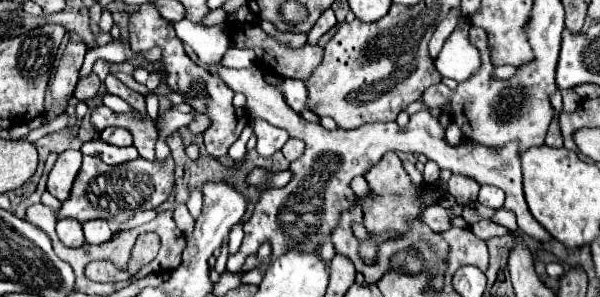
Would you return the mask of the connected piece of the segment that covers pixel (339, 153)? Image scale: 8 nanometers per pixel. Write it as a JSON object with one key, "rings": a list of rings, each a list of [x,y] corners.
{"rings":[[[222,62],[210,66],[234,92],[242,92],[248,100],[246,110],[254,118],[262,118],[272,126],[284,128],[292,138],[302,138],[306,142],[306,152],[300,160],[290,164],[292,180],[284,188],[270,188],[260,192],[260,198],[254,206],[250,220],[244,224],[244,240],[242,248],[236,256],[228,258],[228,270],[238,272],[244,260],[258,252],[262,242],[272,244],[272,260],[280,258],[284,252],[296,250],[306,254],[318,254],[318,244],[334,232],[340,222],[344,210],[352,210],[356,206],[356,194],[350,188],[352,178],[364,176],[386,152],[412,152],[426,154],[426,158],[434,160],[442,170],[450,170],[452,174],[460,174],[476,180],[478,184],[494,184],[504,190],[506,202],[502,208],[516,214],[518,228],[532,236],[538,242],[550,242],[552,236],[534,220],[530,214],[524,192],[522,192],[522,168],[518,156],[518,143],[509,142],[500,152],[492,152],[492,148],[480,148],[480,144],[462,142],[460,146],[450,146],[444,140],[444,128],[438,118],[428,114],[428,110],[416,112],[410,116],[410,124],[406,128],[398,128],[396,122],[386,124],[368,124],[356,130],[326,130],[320,124],[312,124],[304,120],[298,112],[294,112],[282,94],[280,88],[270,86],[260,70],[236,70],[228,68]]]}

